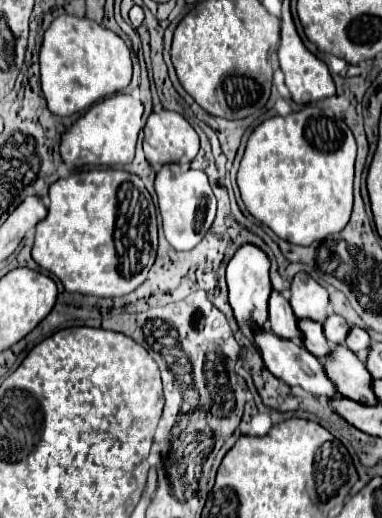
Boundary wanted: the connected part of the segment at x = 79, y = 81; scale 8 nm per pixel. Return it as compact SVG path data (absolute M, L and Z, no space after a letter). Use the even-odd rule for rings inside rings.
M59 16L45 32L39 54L41 86L47 106L57 116L87 110L97 100L121 92L131 82L131 50L111 30L87 18Z

